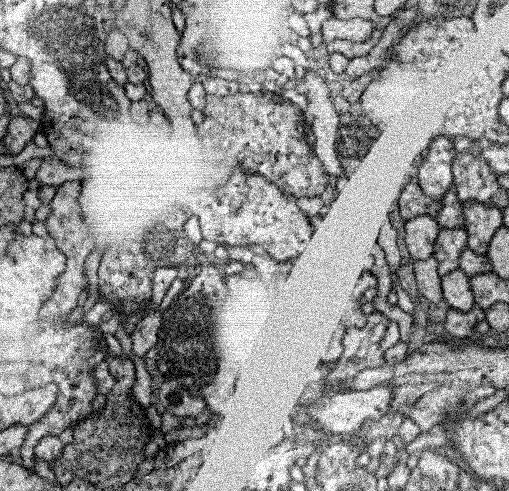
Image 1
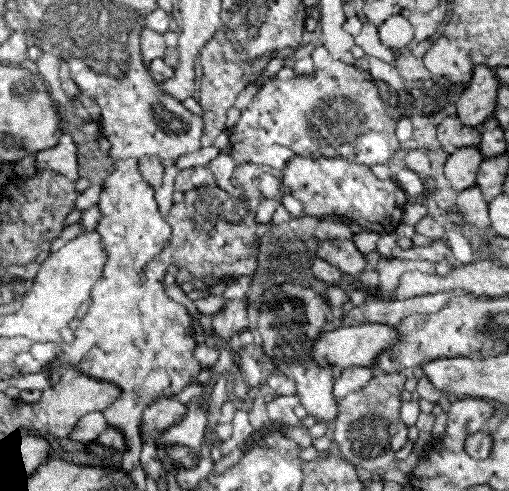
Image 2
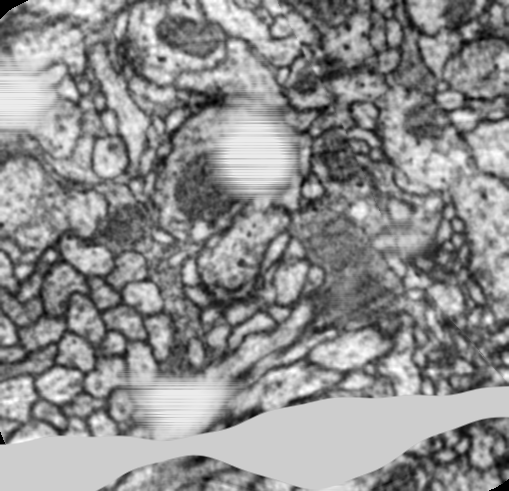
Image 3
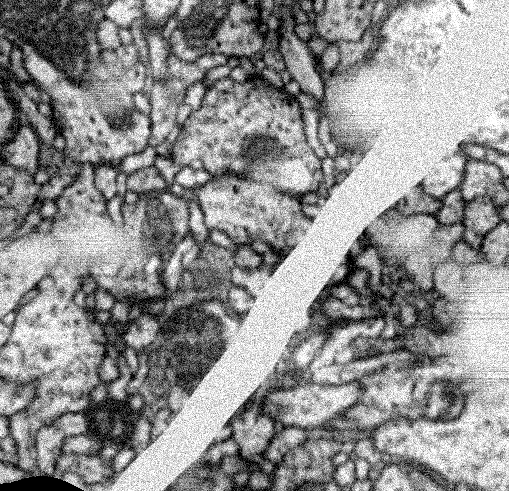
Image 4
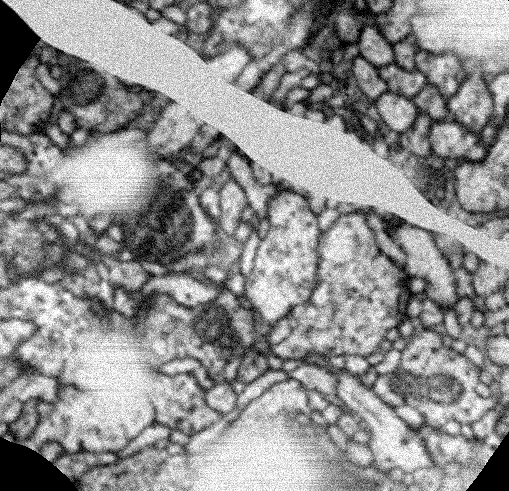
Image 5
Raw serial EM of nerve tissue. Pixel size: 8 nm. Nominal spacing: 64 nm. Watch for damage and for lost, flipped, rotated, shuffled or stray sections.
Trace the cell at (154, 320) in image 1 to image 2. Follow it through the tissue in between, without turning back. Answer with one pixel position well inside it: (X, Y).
(232, 319)

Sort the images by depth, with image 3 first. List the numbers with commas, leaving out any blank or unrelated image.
3, 2, 4, 5, 1

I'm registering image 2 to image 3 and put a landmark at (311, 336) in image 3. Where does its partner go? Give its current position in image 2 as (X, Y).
(363, 312)

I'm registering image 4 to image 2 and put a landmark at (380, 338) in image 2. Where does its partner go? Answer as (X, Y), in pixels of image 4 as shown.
(324, 400)

